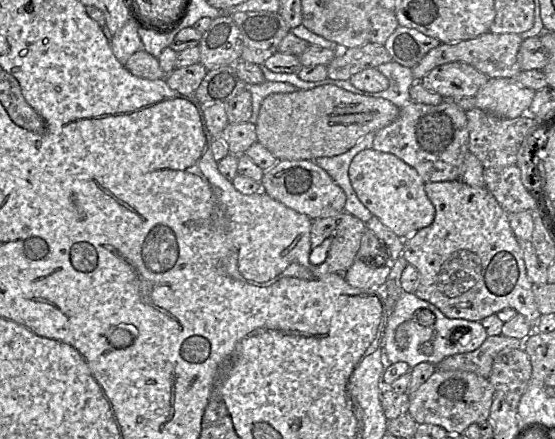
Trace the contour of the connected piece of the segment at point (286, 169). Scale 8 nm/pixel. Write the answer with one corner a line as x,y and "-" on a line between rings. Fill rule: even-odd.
278,160
274,166
264,172
261,190
274,200
298,213
307,215
311,220
327,218
345,211
346,195
333,181
330,175
311,160

